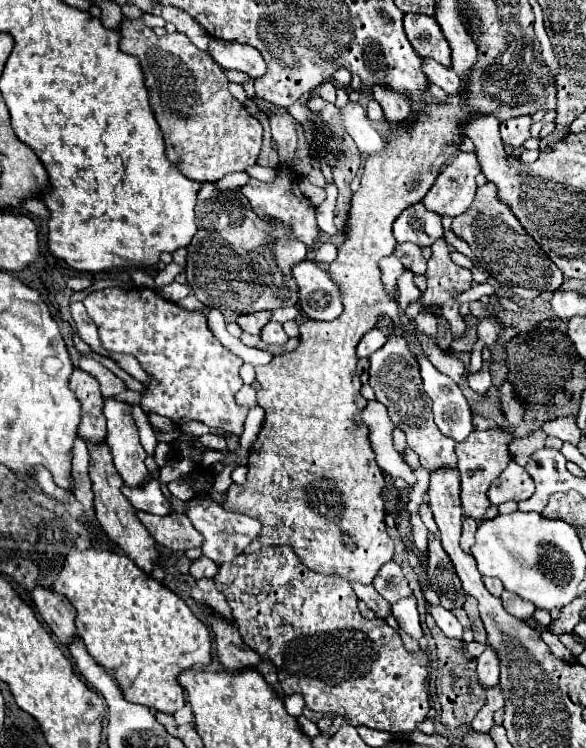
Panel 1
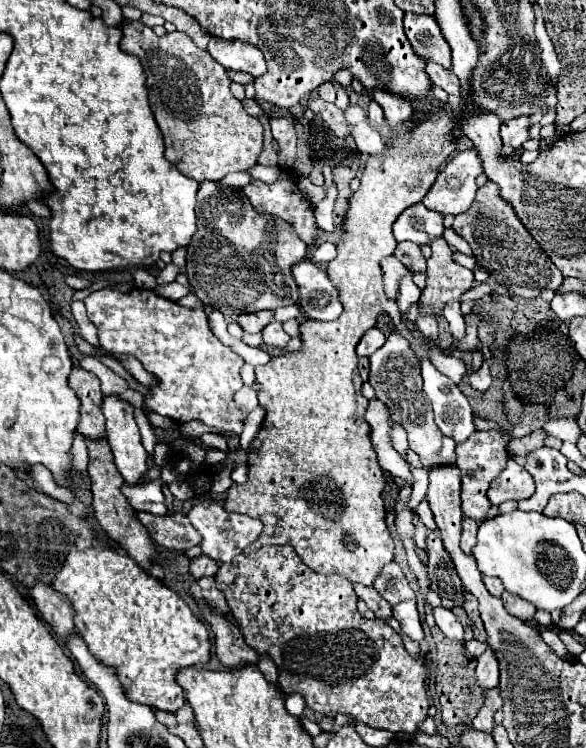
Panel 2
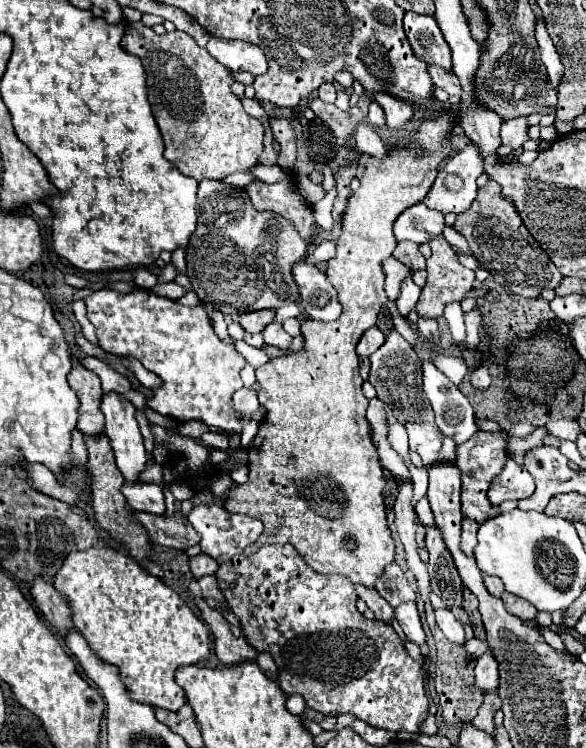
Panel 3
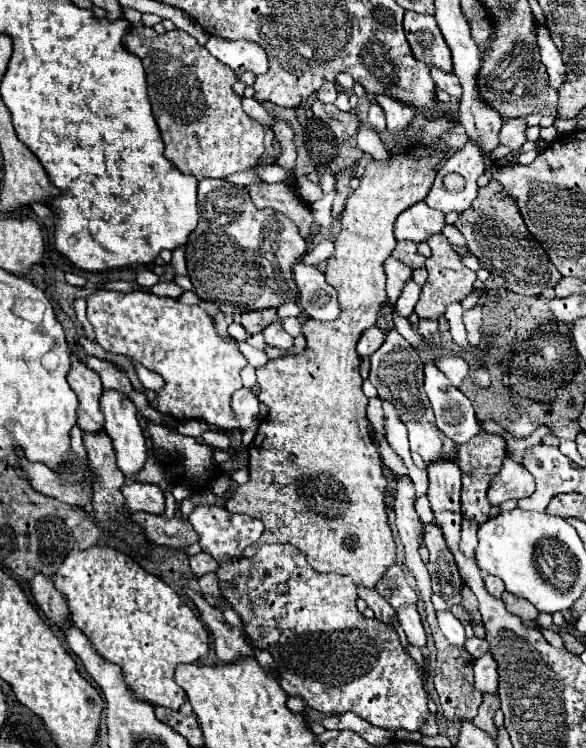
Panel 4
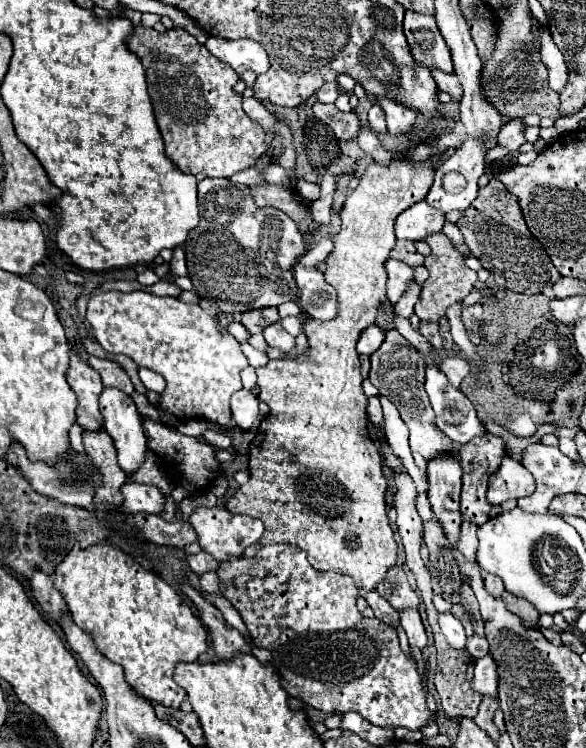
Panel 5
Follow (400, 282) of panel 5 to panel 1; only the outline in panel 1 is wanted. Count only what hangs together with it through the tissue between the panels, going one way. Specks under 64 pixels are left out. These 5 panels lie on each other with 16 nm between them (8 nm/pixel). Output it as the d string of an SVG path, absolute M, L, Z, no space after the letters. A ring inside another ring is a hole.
M390 254L390 256L382 258L378 266L380 266L382 282L384 282L386 290L388 290L388 294L390 294L390 296L394 296L394 292L396 292L396 280L398 280L398 276L404 272L402 262L400 262L394 254Z

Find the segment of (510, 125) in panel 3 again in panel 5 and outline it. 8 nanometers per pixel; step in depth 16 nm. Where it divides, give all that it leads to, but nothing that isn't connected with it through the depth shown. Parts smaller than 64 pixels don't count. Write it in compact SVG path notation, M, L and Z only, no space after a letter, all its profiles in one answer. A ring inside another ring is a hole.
M514 118L514 120L508 120L506 126L502 126L500 134L498 134L498 144L500 146L506 146L510 152L516 152L524 142L524 122L522 118Z

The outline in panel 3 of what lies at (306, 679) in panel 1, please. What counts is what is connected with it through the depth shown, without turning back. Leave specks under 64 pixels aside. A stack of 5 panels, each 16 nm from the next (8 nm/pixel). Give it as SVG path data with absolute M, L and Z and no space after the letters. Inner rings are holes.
M290 544L262 546L252 556L240 556L220 564L216 572L218 588L222 590L230 610L240 620L246 642L268 652L278 666L278 684L290 694L300 694L306 706L322 714L354 714L374 728L390 732L418 732L418 726L428 716L428 696L424 690L426 668L416 662L402 646L394 628L382 620L368 620L356 608L354 584L340 574L318 574L308 568Z

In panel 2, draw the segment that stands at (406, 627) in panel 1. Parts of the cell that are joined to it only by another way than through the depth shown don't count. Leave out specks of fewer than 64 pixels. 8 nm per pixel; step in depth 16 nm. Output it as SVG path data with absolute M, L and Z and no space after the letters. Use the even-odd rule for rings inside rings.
M402 600L402 604L392 606L392 614L400 622L400 628L404 634L408 634L416 642L420 642L424 638L418 610L416 610L416 600Z

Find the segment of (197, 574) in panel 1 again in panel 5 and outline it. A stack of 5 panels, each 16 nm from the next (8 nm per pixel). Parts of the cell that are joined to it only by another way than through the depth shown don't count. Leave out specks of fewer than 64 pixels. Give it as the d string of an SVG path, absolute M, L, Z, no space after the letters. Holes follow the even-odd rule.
M198 552L194 556L188 556L188 564L190 564L192 572L198 576L202 576L204 572L210 572L210 570L218 570L218 562L212 556L208 556L206 552Z

